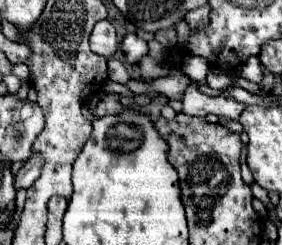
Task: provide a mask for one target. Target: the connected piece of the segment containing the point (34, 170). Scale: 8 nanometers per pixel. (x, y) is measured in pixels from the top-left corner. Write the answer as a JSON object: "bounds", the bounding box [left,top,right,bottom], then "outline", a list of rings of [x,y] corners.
{"bounds":[16,155,44,189],"outline":[[[32,155],[16,175],[16,189],[28,189],[34,183],[34,179],[40,175],[42,163],[44,159],[40,159],[40,155]]]}

